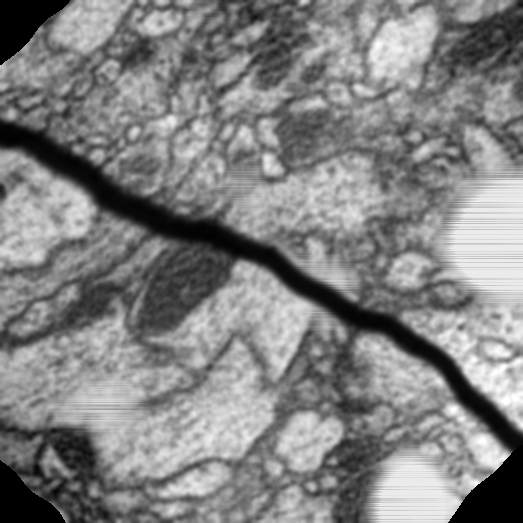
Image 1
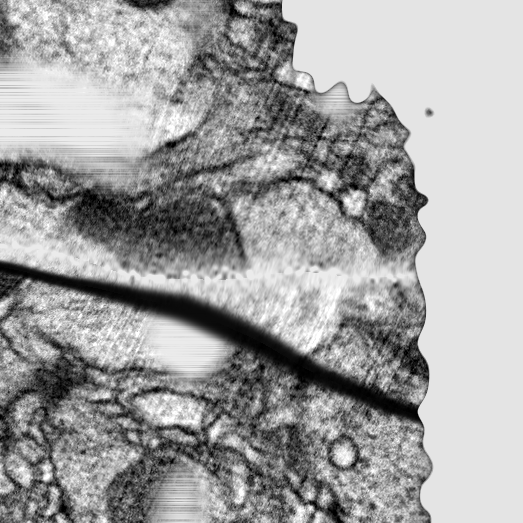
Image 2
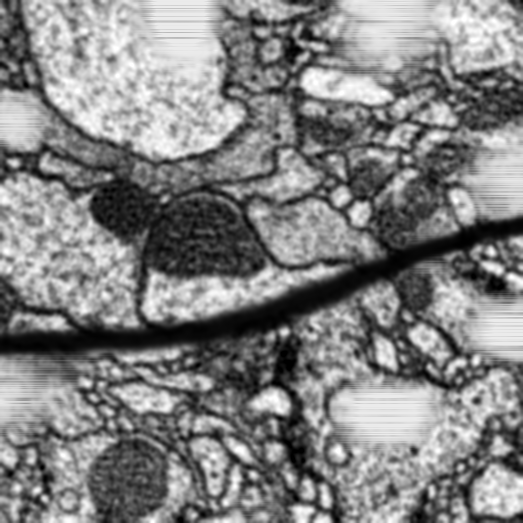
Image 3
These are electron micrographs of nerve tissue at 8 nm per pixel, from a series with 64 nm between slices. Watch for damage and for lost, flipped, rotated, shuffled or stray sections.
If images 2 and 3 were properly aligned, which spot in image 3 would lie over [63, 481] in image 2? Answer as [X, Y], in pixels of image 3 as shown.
[47, 464]

